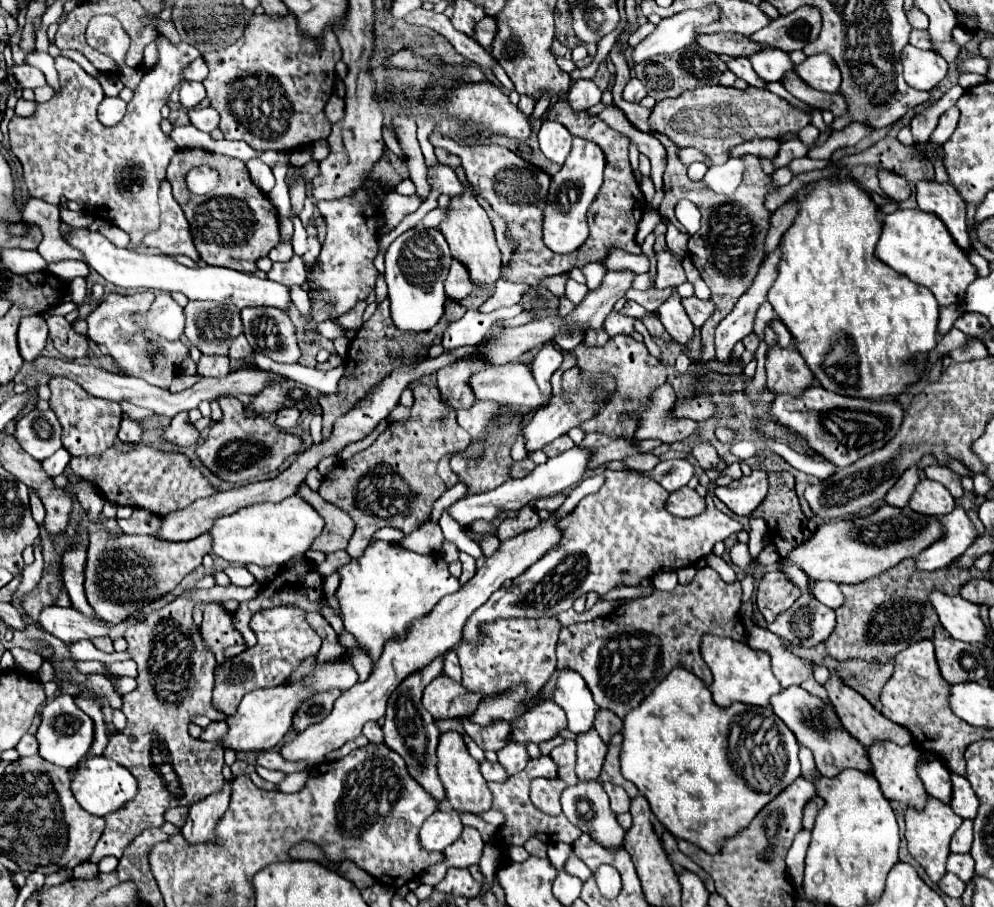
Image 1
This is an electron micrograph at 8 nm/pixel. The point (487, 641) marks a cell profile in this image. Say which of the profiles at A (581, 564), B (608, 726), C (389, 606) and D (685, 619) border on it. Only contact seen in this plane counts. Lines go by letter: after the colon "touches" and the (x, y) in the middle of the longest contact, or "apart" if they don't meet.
A: touches (505, 618)
B: apart
C: apart
D: touches (555, 648)

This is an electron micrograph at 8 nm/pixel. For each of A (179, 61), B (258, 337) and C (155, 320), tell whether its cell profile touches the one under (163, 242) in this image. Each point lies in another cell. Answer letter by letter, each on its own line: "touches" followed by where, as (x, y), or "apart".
A: touches (159, 213)
B: apart
C: apart

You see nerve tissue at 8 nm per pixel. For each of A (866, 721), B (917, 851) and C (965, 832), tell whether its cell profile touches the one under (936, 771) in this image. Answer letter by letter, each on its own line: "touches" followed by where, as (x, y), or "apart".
A: apart
B: touches (939, 800)
C: apart

